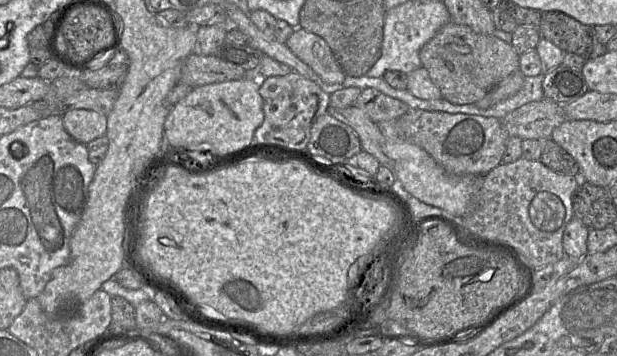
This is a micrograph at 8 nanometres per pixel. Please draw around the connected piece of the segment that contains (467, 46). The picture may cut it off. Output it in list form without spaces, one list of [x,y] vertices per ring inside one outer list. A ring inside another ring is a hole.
[[[452,21],[423,45],[419,58],[442,98],[456,105],[475,104],[500,81],[519,70],[519,54],[511,44]]]

